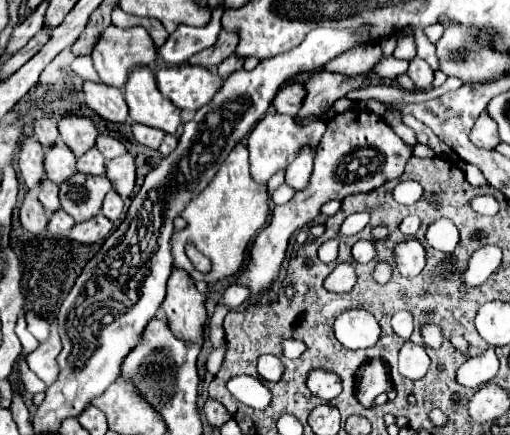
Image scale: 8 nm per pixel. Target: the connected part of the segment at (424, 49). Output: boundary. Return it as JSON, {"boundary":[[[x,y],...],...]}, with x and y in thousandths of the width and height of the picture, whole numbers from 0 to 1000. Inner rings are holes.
{"boundary":[[[790,69],[790,78],[806,78],[814,83],[814,97],[818,97],[818,129],[837,138],[849,161],[857,161],[857,129],[853,129],[853,106],[837,92],[837,83],[829,78],[829,69]]]}

